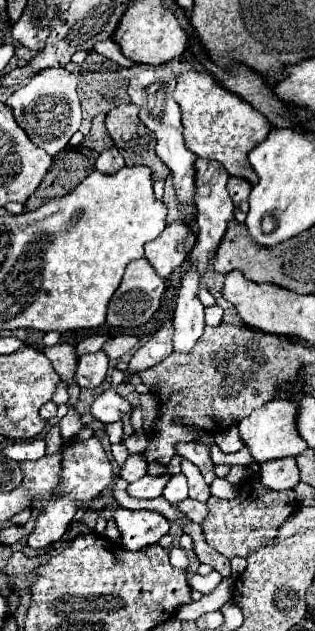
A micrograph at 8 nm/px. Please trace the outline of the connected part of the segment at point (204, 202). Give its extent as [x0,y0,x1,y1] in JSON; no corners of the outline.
[190,158,234,276]

